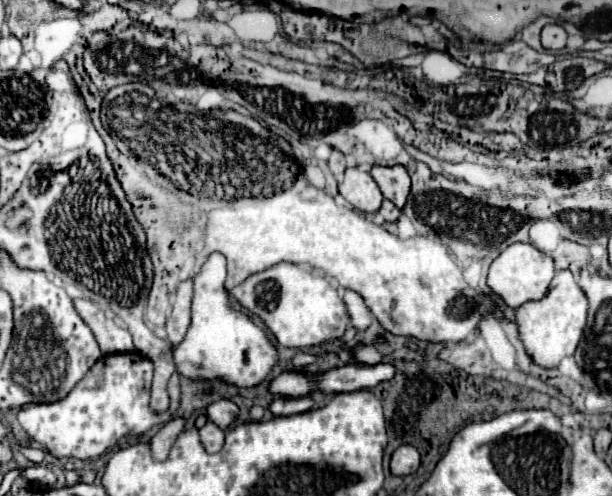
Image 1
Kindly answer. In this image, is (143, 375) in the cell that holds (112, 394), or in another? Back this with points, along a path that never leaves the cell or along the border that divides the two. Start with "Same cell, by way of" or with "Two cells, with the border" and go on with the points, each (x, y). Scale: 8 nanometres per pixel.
Same cell, by way of (127, 381)

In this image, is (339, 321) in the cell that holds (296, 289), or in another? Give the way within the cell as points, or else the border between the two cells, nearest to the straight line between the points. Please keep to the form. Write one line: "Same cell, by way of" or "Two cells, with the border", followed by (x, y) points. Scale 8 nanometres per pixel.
Same cell, by way of (318, 310)

